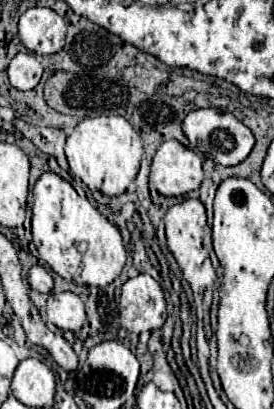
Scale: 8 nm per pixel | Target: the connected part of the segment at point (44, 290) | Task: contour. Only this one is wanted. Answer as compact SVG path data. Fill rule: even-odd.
M33 266L29 270L29 286L41 294L49 294L53 290L53 276L43 266Z

